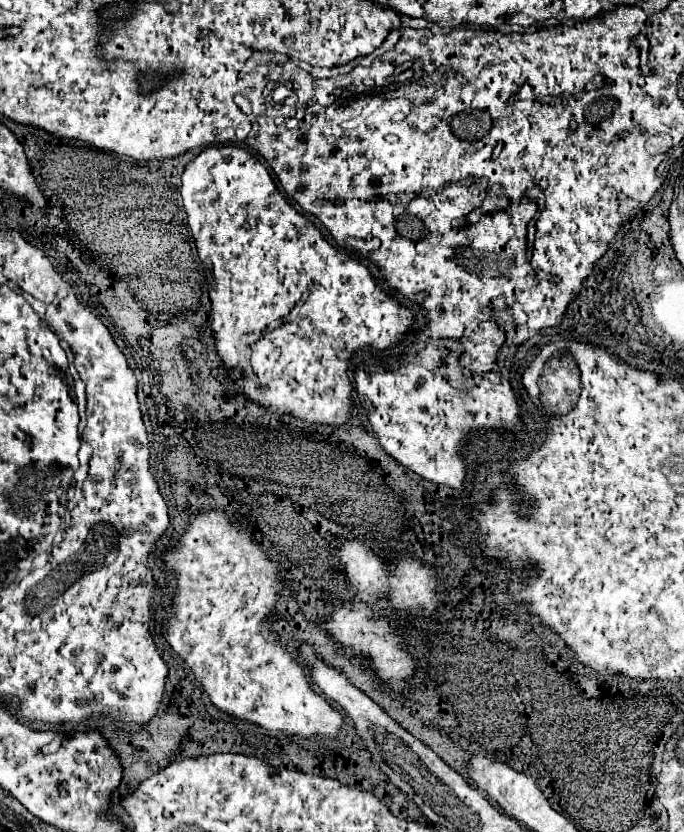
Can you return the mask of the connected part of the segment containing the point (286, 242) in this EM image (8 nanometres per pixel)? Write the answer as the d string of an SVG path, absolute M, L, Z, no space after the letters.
M208 146L208 148L204 148L192 162L188 162L188 166L181 176L180 195L182 202L184 202L184 208L186 208L186 214L188 214L190 232L196 240L198 258L202 260L202 264L206 268L206 280L210 286L210 302L212 302L210 314L212 314L212 330L216 334L216 348L218 348L218 354L226 366L240 368L244 372L244 374L232 374L236 384L242 388L244 396L264 404L270 410L290 412L290 414L306 420L308 424L334 424L334 426L344 424L348 420L348 410L352 406L352 402L350 402L352 386L350 386L350 380L346 376L348 360L350 360L352 352L360 350L364 346L374 346L378 350L384 350L384 348L398 344L402 340L404 332L410 328L414 314L410 310L402 308L384 290L380 290L376 286L376 282L372 280L372 274L368 272L366 266L352 260L348 254L336 252L336 248L324 240L322 232L304 214L300 214L294 206L290 206L286 202L286 198L276 188L266 166L258 158L254 158L250 152L246 152L244 148L238 148L238 146Z

